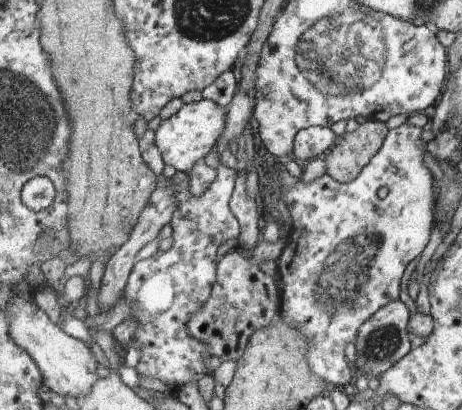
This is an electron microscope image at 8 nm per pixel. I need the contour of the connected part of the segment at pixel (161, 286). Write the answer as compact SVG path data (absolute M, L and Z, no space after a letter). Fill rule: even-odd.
M148 128L139 142L144 160L147 161L147 164L151 166L156 176L159 177L159 187L172 183L177 186L181 194L178 209L174 210L169 224L172 229L173 243L167 252L160 251L158 256L139 261L136 264L119 308L113 308L114 310L110 310L108 314L102 314L102 322L104 322L102 327L106 330L113 330L116 326L120 326L124 320L134 316L137 321L137 327L132 336L131 344L138 346L142 350L142 358L140 358L140 364L138 364L136 369L139 378L157 378L162 382L172 382L172 384L180 386L176 391L178 393L188 382L192 382L192 380L198 382L202 377L212 374L208 364L206 364L206 358L204 358L206 346L200 340L196 340L194 336L190 336L188 322L190 322L192 316L196 315L196 312L200 312L200 308L204 308L204 304L208 303L208 298L210 298L213 292L214 284L217 282L218 271L216 270L216 265L220 260L218 248L228 239L238 240L243 231L240 220L236 218L235 213L231 210L231 199L235 192L237 174L234 169L219 164L215 169L216 180L212 182L212 186L202 196L192 196L192 192L188 191L188 174L177 174L169 181L164 178L162 170L165 162L161 158L158 146L156 146L156 131Z

